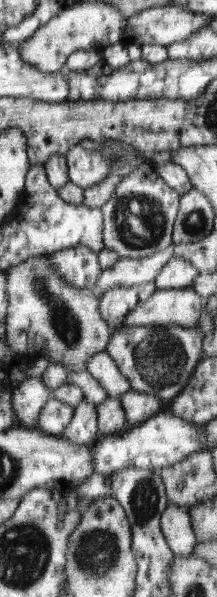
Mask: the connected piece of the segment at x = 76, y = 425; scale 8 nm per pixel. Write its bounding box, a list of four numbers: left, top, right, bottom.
[59,400,98,447]

